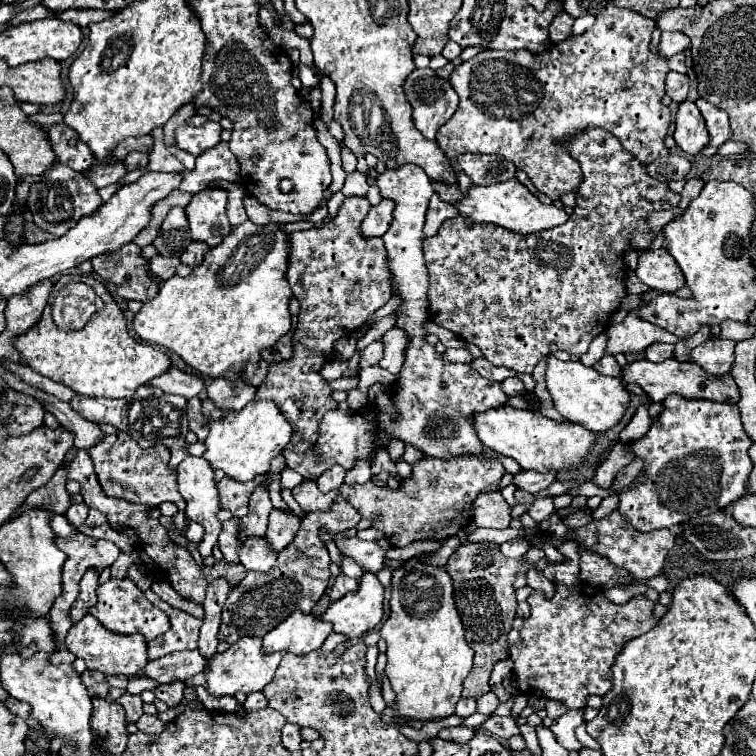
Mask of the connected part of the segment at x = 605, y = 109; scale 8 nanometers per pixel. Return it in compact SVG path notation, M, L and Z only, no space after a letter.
M609 5L605 9L601 9L597 15L595 15L595 25L591 29L587 29L583 35L579 37L569 37L565 41L561 41L559 45L555 45L553 49L549 51L543 51L543 53L533 53L533 51L483 51L479 53L475 59L471 61L465 61L461 65L455 67L455 71L451 73L449 77L449 83L453 85L453 89L459 93L459 109L457 113L453 115L453 119L449 119L441 131L437 133L437 143L439 147L451 155L451 159L463 155L463 153L487 153L487 155L501 155L505 157L507 161L513 161L519 169L523 169L527 173L527 177L533 181L535 189L539 193L545 193L549 199L557 201L563 193L567 191L577 191L581 181L583 181L583 173L581 173L581 167L577 161L573 161L573 157L565 151L565 147L561 145L563 141L567 141L573 133L577 133L579 129L585 129L585 127L601 127L601 129L607 129L609 133L617 135L617 139L623 143L623 147L633 153L633 157L637 161L641 161L643 165L649 165L651 161L659 159L659 157L665 157L669 155L669 149L665 147L665 135L669 131L669 125L671 125L671 111L669 107L661 105L661 97L665 95L665 77L669 73L669 65L663 57L657 57L649 51L649 41L651 41L651 33L655 29L655 23L651 19L645 19L643 15L637 15L635 11L629 11L629 9L619 9L615 5Z

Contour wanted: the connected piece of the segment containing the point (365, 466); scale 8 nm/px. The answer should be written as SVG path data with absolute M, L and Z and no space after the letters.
M357 463L357 467L353 467L353 471L349 471L345 475L345 483L347 485L363 485L367 481L371 481L373 473L371 473L371 465L369 463Z

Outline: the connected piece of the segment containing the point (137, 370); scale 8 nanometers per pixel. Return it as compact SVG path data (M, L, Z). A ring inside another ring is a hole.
M63 275L57 281L57 291L73 281L81 281L93 287L97 297L103 299L105 307L95 311L93 319L89 319L83 329L63 331L55 327L51 317L51 305L47 305L41 323L37 323L33 331L27 331L25 335L21 335L21 339L17 339L17 351L21 351L21 357L27 361L27 365L57 383L65 383L79 395L109 399L131 399L137 387L169 371L171 359L163 349L151 347L129 335L127 319L121 307L115 303L113 295L99 279L91 275Z

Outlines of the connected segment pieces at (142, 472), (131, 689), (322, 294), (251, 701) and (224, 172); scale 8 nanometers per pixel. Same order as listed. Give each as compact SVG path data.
M117 431L119 435L105 435L97 445L89 447L87 453L93 459L95 473L99 477L99 483L103 491L109 497L125 499L131 503L145 503L151 507L157 507L159 503L171 501L181 511L185 509L185 499L177 491L177 475L173 469L169 469L171 453L163 445L153 445L149 449L139 447L139 443L123 431Z
M137 677L137 679L129 679L129 683L127 683L127 693L141 693L141 691L145 691L145 689L155 689L155 683L151 681L151 679L141 679L141 677Z
M349 197L333 221L323 227L291 233L287 279L301 303L299 323L293 333L295 353L293 359L271 365L265 383L257 387L255 395L255 399L273 399L285 419L289 419L293 427L291 451L307 451L317 441L317 429L325 411L337 409L337 403L331 399L331 387L319 375L319 369L333 357L333 343L363 327L393 295L381 237L361 239L359 233L369 209L367 199Z
M253 693L253 695L247 695L245 703L243 703L245 709L265 709L267 707L267 699L263 693Z
M219 143L217 147L199 155L193 171L183 169L179 189L183 193L195 195L201 189L205 189L211 181L217 181L217 179L225 179L225 181L237 181L239 179L237 159L233 159L227 143Z

